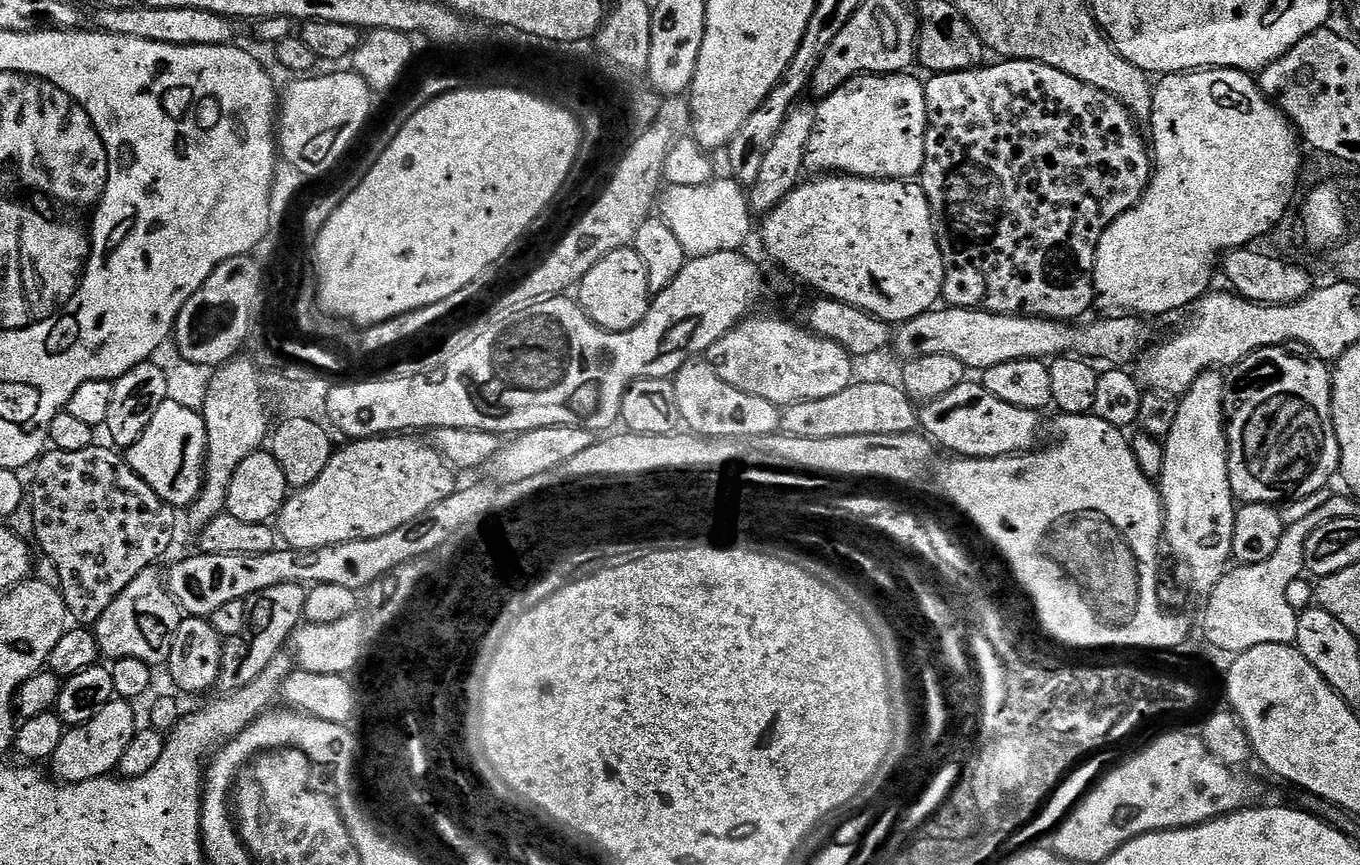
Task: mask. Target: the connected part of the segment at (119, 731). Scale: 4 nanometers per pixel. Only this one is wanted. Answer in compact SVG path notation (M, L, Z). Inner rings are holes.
M114 698L89 724L69 727L50 761L53 774L60 779L57 781L78 786L87 780L98 780L115 773L122 754L126 754L126 746L130 746L138 731L136 712L132 708L135 707L129 701Z

